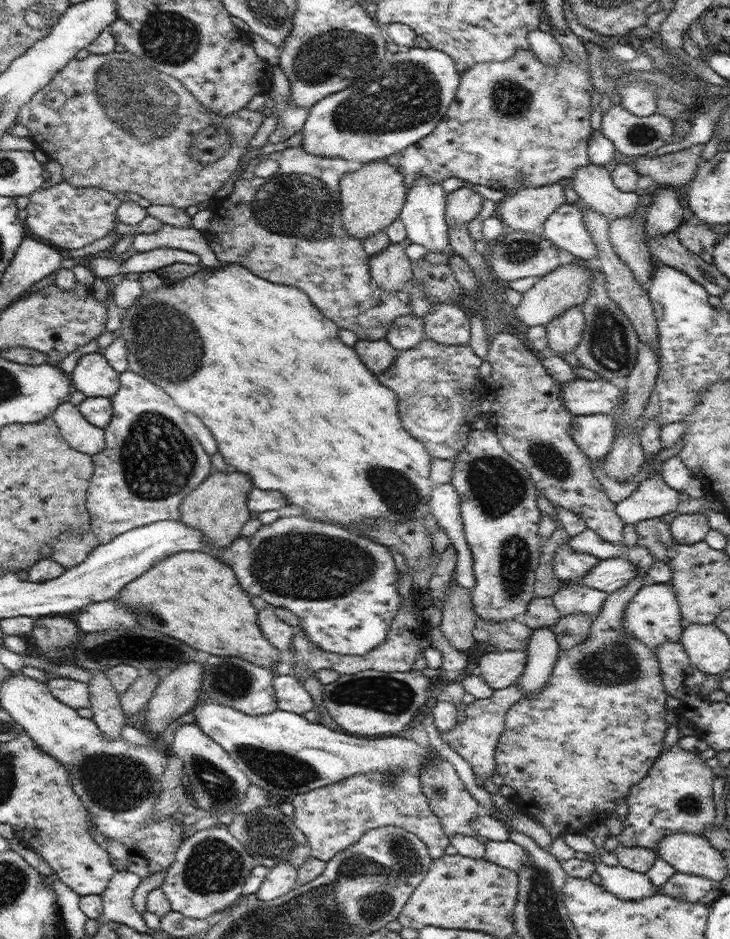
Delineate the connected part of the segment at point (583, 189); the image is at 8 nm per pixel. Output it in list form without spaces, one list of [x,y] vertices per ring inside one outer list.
[[[590,162],[586,166],[577,168],[576,175],[572,177],[572,180],[574,191],[576,191],[580,200],[588,205],[590,209],[598,211],[600,215],[606,218],[609,224],[616,219],[632,215],[632,213],[638,209],[639,192],[620,192],[620,190],[614,186],[611,174],[608,173],[608,170],[602,165],[595,165]]]

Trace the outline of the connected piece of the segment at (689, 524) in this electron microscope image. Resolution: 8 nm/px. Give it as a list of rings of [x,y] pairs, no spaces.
[[[701,512],[676,514],[674,520],[669,524],[674,540],[680,544],[694,544],[701,541],[710,529],[708,517]]]

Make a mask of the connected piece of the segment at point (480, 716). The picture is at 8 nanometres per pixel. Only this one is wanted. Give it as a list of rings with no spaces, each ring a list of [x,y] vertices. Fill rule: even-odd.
[[[518,682],[504,689],[493,690],[493,696],[490,698],[475,699],[474,702],[466,706],[466,720],[462,724],[458,723],[450,732],[441,734],[442,740],[454,748],[470,764],[475,776],[482,778],[485,788],[492,788],[490,778],[496,772],[495,752],[498,739],[504,731],[507,710],[518,700],[521,700],[523,694]]]

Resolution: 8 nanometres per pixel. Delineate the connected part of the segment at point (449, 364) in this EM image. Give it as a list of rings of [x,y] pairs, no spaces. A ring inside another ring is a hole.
[[[428,338],[414,348],[398,352],[395,361],[378,375],[380,384],[395,392],[403,427],[424,444],[432,459],[453,462],[464,450],[469,432],[473,429],[474,418],[481,414],[480,404],[483,397],[480,392],[488,389],[478,373],[480,364],[482,359],[476,356],[470,345],[440,344]],[[434,380],[450,380],[462,389],[452,398],[440,398],[440,384],[434,384]]]

